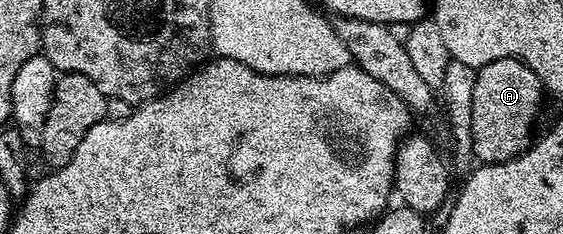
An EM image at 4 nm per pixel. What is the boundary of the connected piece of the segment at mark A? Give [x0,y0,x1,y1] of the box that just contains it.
[471,59,543,164]

